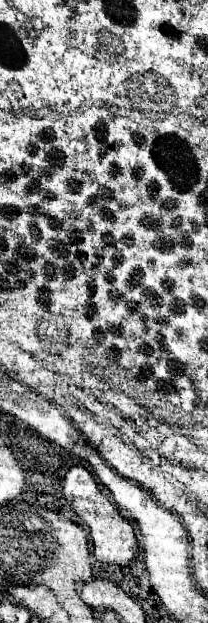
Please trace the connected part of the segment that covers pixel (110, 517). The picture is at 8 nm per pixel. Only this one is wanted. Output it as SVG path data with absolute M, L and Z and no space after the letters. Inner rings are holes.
M71 466L63 478L63 494L75 514L89 526L89 534L93 538L93 554L97 560L107 564L129 564L137 556L137 538L133 526L119 514L119 510L111 504L111 500L101 494L93 474L83 466Z

